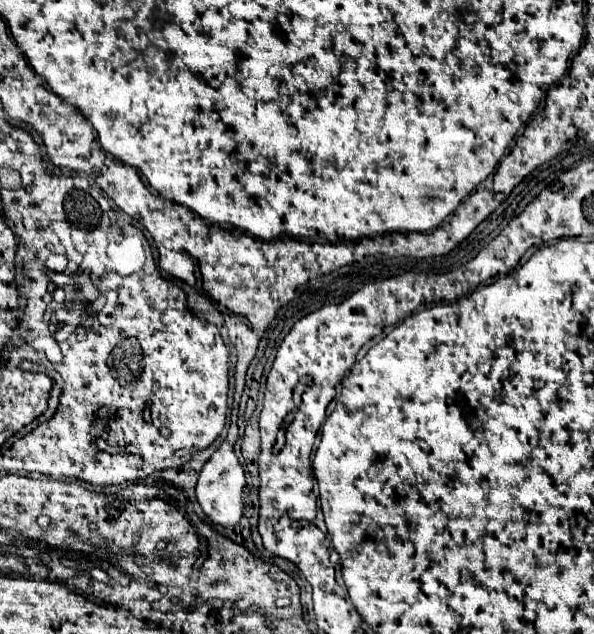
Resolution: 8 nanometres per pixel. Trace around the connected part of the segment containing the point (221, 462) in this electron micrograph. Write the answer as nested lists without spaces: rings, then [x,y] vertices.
[[[236,425],[230,427],[228,437],[222,441],[222,445],[212,453],[212,457],[204,463],[198,483],[196,483],[196,497],[206,513],[206,517],[214,525],[222,527],[236,527],[244,515],[244,487],[246,487],[246,475],[242,471],[242,465],[238,463],[238,457],[234,455],[234,443],[238,439]]]

